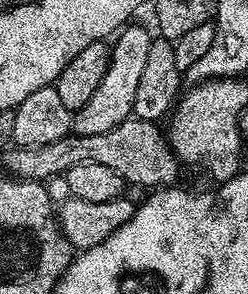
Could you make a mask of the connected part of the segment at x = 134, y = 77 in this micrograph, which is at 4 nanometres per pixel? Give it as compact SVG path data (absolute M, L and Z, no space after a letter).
M129 24L116 35L109 52L109 67L99 88L83 104L83 108L75 111L73 130L78 134L94 134L107 132L107 128L115 128L115 124L123 124L133 113L135 92L139 88L139 80L143 76L143 67L147 64L147 52L151 52L154 39L141 26Z

